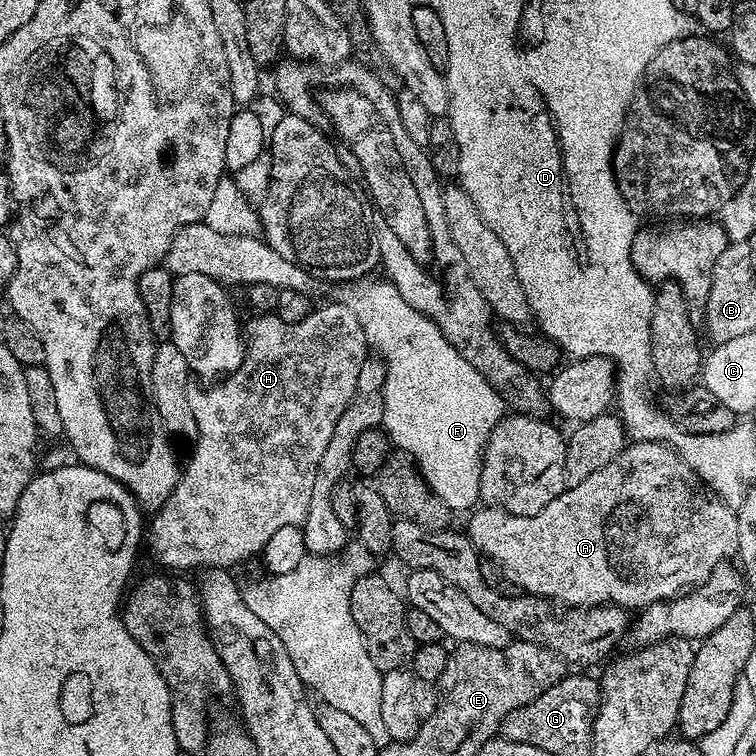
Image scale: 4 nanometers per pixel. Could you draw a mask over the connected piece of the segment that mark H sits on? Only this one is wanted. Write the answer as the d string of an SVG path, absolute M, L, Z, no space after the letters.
M333 302L333 304L328 304L325 308L317 307L312 313L310 313L306 318L302 318L302 322L282 322L282 318L278 318L274 314L256 314L251 317L253 320L246 324L246 343L244 346L244 363L242 365L242 370L237 370L234 372L229 372L227 376L223 377L219 382L213 386L209 392L204 392L199 396L199 394L193 395L192 405L194 406L194 418L198 422L198 430L194 437L194 443L196 443L196 449L192 452L192 457L188 460L188 465L185 463L183 465L182 471L180 473L180 481L176 483L176 488L172 492L172 499L169 503L162 505L158 511L155 513L156 516L152 520L152 525L147 525L146 528L146 544L148 540L148 552L161 564L161 569L172 570L168 568L196 568L199 564L204 565L210 570L228 570L233 566L231 564L240 564L243 560L248 560L252 555L263 553L266 542L270 542L270 538L274 538L274 534L277 530L282 530L283 528L295 528L304 523L304 519L307 516L307 508L310 506L310 494L313 493L314 476L318 471L318 464L322 459L322 454L326 451L326 446L329 445L330 436L334 431L334 426L338 423L338 418L341 417L342 412L346 406L350 405L350 400L354 396L354 388L357 385L358 372L362 369L362 364L364 360L369 359L370 349L368 347L368 339L364 337L364 328L358 322L358 314L354 314L354 310L350 310L350 306L339 302Z

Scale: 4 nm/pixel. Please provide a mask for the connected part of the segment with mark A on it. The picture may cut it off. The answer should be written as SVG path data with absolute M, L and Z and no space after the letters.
M637 440L629 443L614 459L606 462L606 466L602 466L602 470L594 470L594 474L590 474L590 478L565 487L564 493L558 498L554 498L554 502L550 502L550 506L546 506L533 516L515 516L501 508L487 506L477 507L469 516L472 517L468 520L466 535L471 540L472 547L500 567L505 581L517 580L524 587L521 589L527 595L542 596L549 602L556 602L556 599L560 599L564 606L572 610L594 608L601 604L615 604L617 608L639 610L651 604L671 602L693 586L704 583L711 572L720 564L731 561L738 550L738 522L735 511L708 491L708 487L696 477L694 470L690 470L690 466L686 466L686 462L682 462L682 458L673 448L658 442Z

